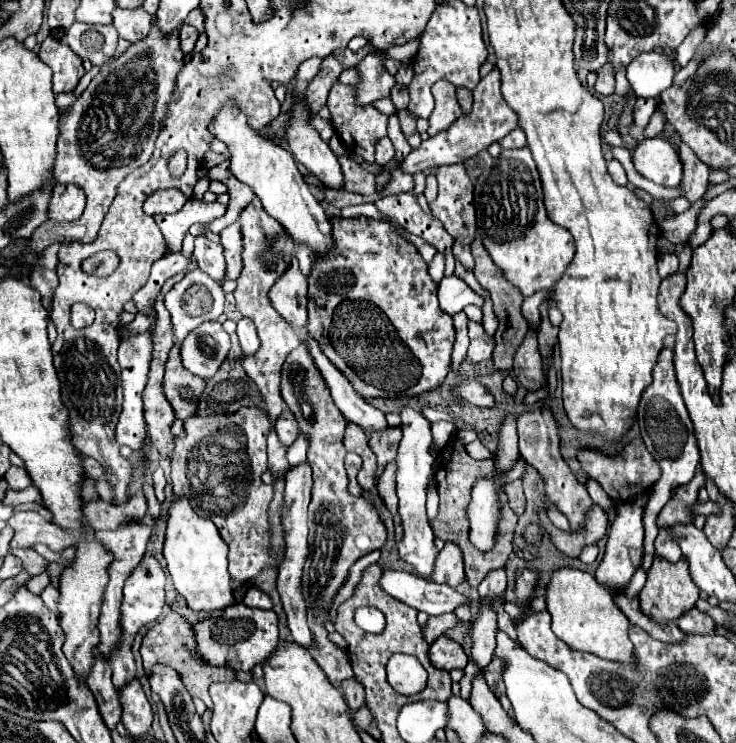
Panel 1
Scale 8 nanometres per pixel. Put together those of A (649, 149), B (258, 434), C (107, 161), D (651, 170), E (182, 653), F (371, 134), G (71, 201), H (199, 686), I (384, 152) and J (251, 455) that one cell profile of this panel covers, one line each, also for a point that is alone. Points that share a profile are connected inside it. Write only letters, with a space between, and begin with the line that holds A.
A D
B J
C
E H
F
G
I

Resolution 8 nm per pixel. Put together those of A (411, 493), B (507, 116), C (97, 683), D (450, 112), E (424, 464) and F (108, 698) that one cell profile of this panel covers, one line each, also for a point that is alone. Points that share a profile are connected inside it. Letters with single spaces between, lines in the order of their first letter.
A E
B
C F
D

